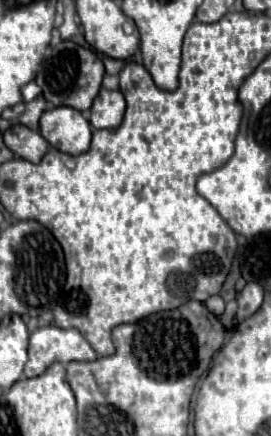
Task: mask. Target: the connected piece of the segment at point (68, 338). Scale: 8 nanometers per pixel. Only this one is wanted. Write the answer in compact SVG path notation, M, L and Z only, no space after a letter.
M57 326L37 328L29 338L29 360L25 364L25 376L33 378L43 374L53 362L73 362L73 360L95 360L97 354L89 342L75 330L63 330Z

